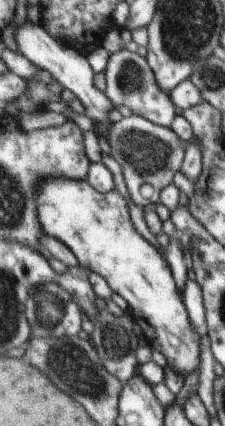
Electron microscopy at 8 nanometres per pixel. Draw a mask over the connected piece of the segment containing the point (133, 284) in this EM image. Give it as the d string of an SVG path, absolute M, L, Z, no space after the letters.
M45 179L43 183L39 183L39 189L37 189L37 199L35 199L35 201L37 201L37 216L39 223L41 223L41 227L43 227L45 234L63 242L73 252L73 255L77 258L81 268L103 277L103 279L107 281L107 285L111 287L111 290L120 295L127 302L129 305L129 315L131 316L132 321L135 324L138 324L143 331L143 335L148 343L148 346L151 347L152 350L160 352L166 358L167 365L174 368L183 377L185 377L185 380L189 377L189 373L193 373L195 369L199 370L199 365L201 365L201 333L195 331L195 329L193 329L193 325L191 325L187 309L185 308L182 300L182 294L177 288L177 283L175 283L175 279L173 279L172 273L163 255L155 246L151 245L149 241L146 241L133 226L127 199L125 199L125 197L123 197L123 195L118 193L115 189L109 191L108 193L97 192L93 187L91 187L91 185L89 185L87 180L73 181L73 179Z

